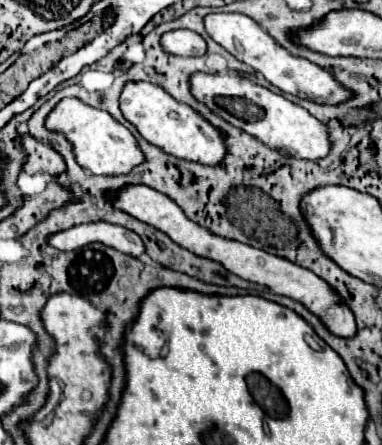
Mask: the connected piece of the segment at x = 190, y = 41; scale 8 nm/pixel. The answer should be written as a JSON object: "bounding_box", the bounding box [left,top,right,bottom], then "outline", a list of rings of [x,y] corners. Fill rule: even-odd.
{"bounding_box":[160,30,206,56],"outline":[[[170,30],[160,38],[160,46],[168,54],[176,56],[202,56],[206,52],[206,42],[200,34],[192,30]]]}

